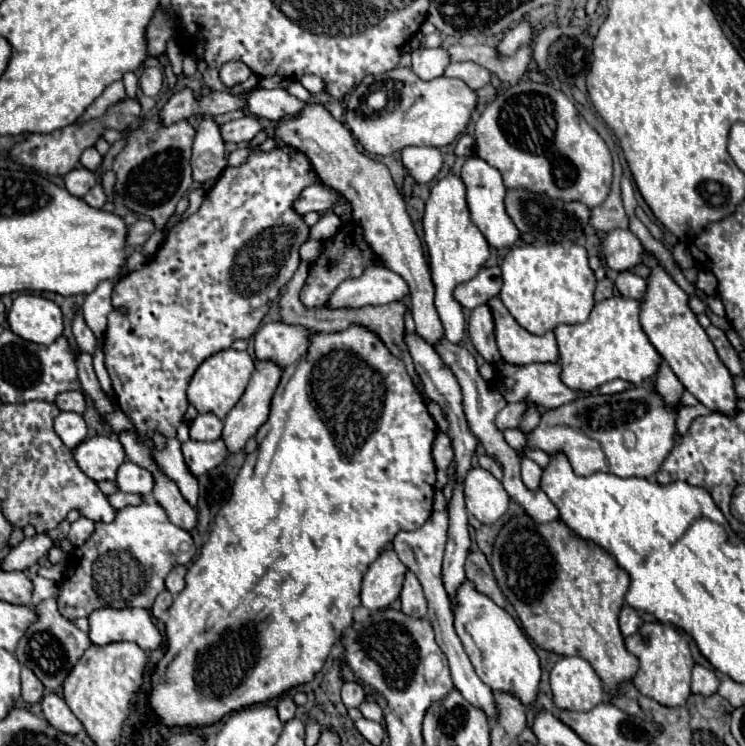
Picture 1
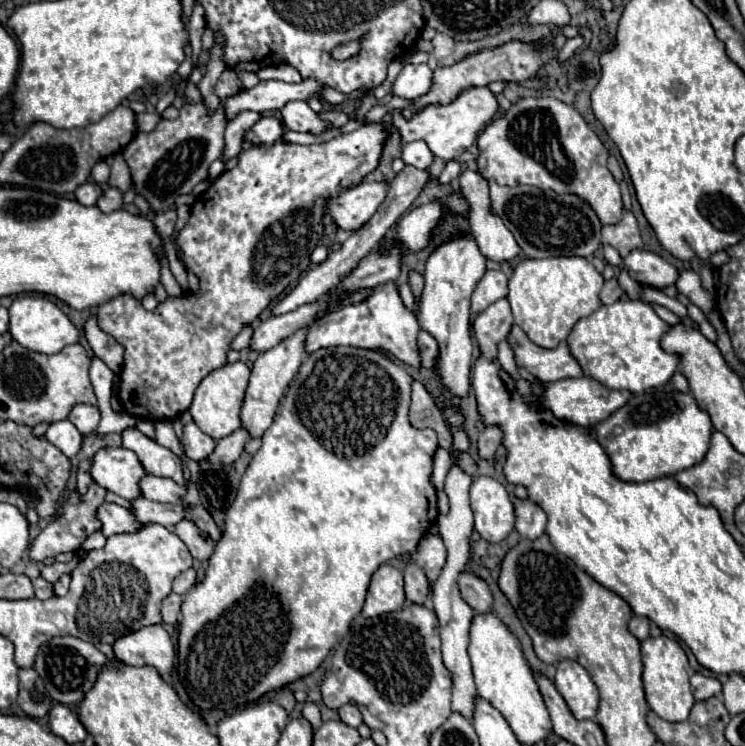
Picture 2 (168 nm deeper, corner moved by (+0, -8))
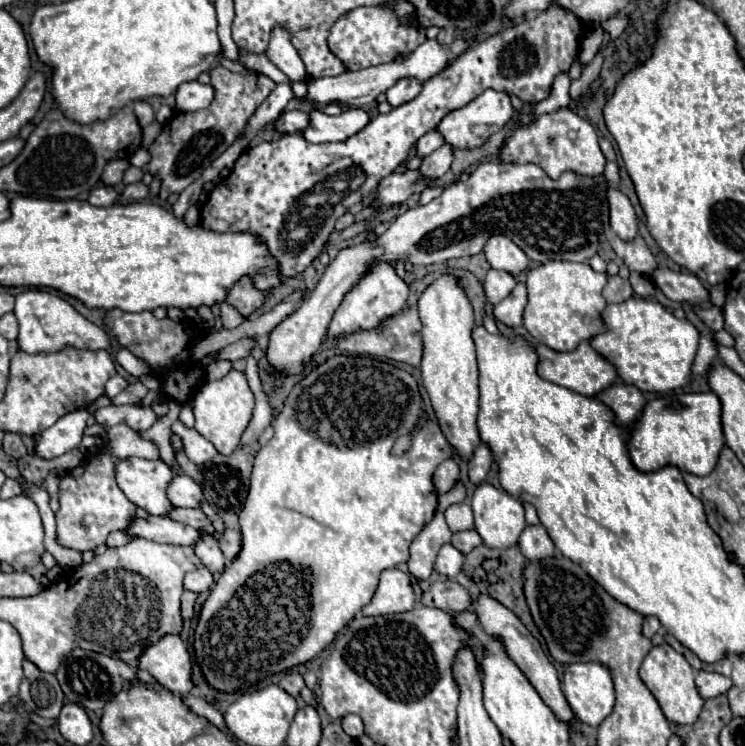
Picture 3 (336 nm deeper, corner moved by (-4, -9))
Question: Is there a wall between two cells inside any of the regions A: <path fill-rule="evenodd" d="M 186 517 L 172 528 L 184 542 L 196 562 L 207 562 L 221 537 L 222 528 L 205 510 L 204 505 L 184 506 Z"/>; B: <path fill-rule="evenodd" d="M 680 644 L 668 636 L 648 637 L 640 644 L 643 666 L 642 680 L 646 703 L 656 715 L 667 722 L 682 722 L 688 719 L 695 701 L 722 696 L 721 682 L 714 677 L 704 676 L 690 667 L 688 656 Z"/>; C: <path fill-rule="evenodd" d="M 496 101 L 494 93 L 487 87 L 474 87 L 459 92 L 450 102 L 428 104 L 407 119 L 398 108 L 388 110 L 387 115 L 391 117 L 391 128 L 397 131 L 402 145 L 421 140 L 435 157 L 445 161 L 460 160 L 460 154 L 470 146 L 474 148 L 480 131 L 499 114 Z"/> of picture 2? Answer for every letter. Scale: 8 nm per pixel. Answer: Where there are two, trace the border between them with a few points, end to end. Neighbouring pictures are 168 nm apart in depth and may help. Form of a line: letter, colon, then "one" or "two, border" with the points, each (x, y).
A: two, border (186, 517), (191, 519), (214, 541)
B: two, border (695, 673), (689, 678), (691, 692), (695, 700)
C: one

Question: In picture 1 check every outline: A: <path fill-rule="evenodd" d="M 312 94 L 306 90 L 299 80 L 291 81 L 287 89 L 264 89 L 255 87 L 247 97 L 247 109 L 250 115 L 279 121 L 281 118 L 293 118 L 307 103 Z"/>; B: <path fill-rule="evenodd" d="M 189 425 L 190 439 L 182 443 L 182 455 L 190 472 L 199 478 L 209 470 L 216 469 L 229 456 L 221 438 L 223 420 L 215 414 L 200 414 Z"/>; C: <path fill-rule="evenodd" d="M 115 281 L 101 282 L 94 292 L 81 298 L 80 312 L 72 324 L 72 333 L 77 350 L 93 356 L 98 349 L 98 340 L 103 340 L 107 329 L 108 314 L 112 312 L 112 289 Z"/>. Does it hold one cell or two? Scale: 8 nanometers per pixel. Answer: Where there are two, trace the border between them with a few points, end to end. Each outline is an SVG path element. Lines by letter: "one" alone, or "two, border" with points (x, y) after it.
A: two, border (287, 88), (295, 97), (302, 99), (306, 103)
B: two, border (220, 437), (210, 441), (189, 440)
C: two, border (80, 311), (85, 325), (97, 340)

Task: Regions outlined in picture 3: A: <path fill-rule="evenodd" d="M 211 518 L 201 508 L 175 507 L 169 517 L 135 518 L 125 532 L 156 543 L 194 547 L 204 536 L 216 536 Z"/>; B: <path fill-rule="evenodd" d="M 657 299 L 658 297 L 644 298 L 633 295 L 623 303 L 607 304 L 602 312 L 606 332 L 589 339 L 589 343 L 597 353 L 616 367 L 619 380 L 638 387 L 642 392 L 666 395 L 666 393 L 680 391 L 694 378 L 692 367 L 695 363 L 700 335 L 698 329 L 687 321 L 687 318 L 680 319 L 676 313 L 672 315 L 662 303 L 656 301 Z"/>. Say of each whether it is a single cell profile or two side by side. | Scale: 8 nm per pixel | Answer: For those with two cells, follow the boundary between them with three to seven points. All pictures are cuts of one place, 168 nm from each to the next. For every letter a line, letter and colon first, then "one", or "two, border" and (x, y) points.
A: two, border (168, 517), (195, 527), (210, 525)
B: one

